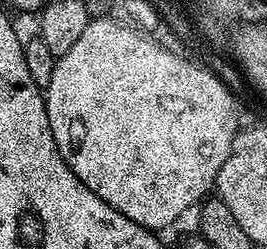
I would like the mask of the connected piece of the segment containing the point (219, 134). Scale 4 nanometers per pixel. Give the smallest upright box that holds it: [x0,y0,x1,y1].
[44,18,240,230]

